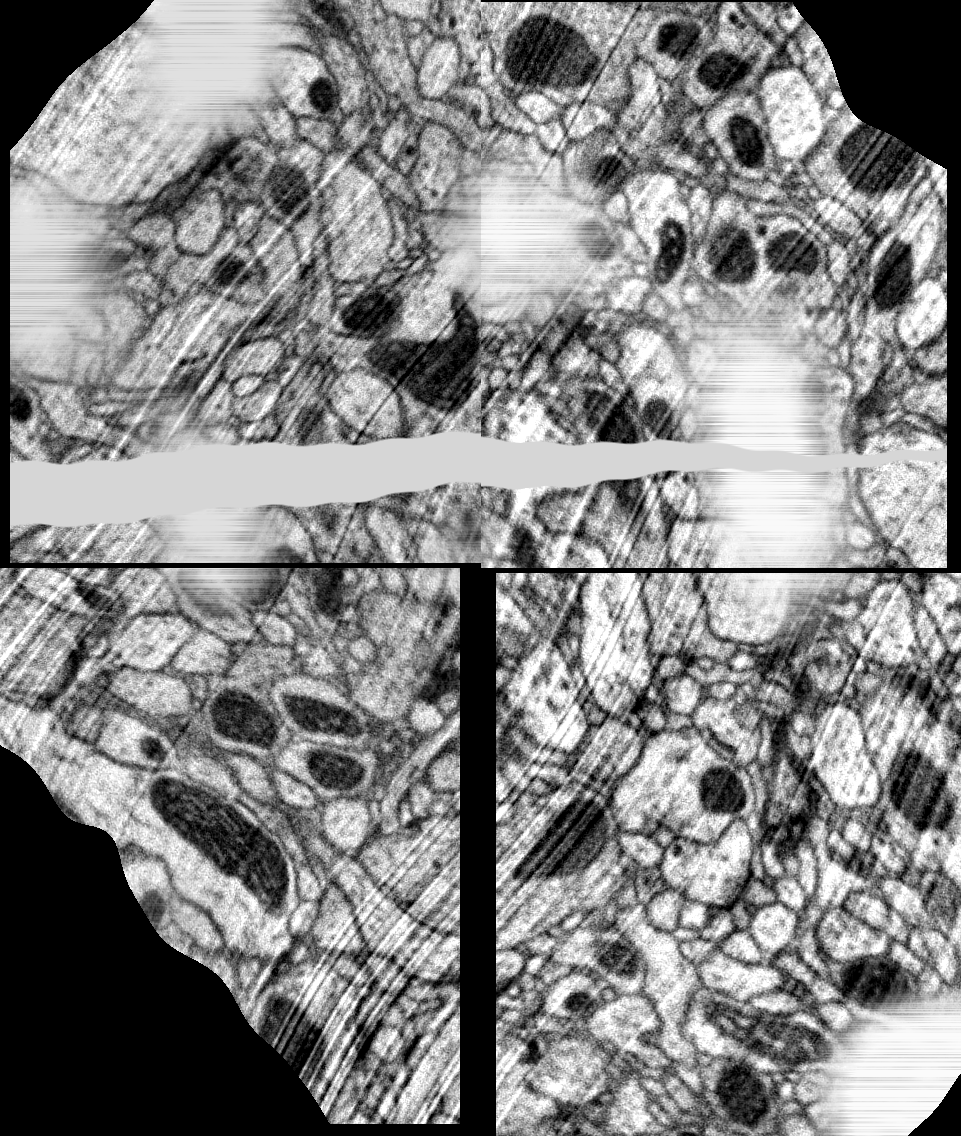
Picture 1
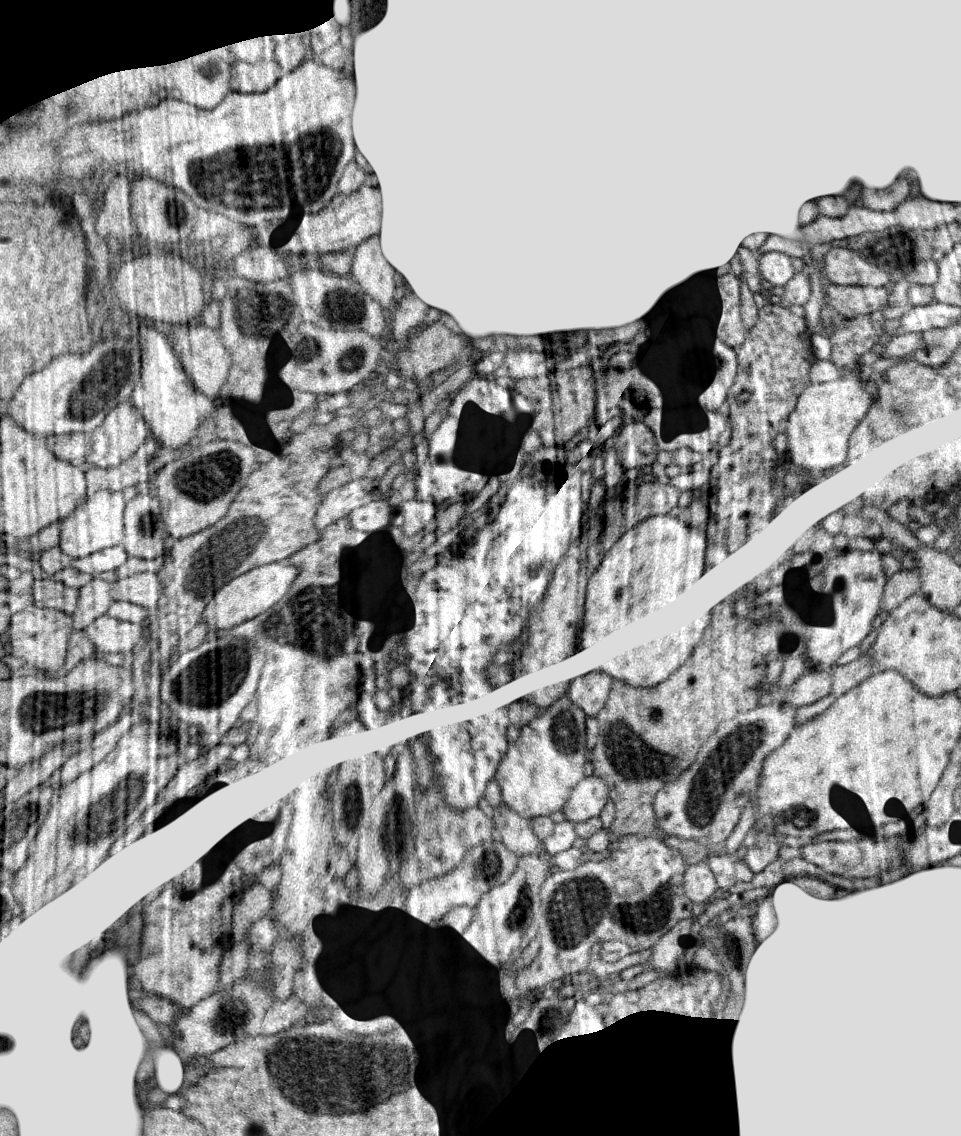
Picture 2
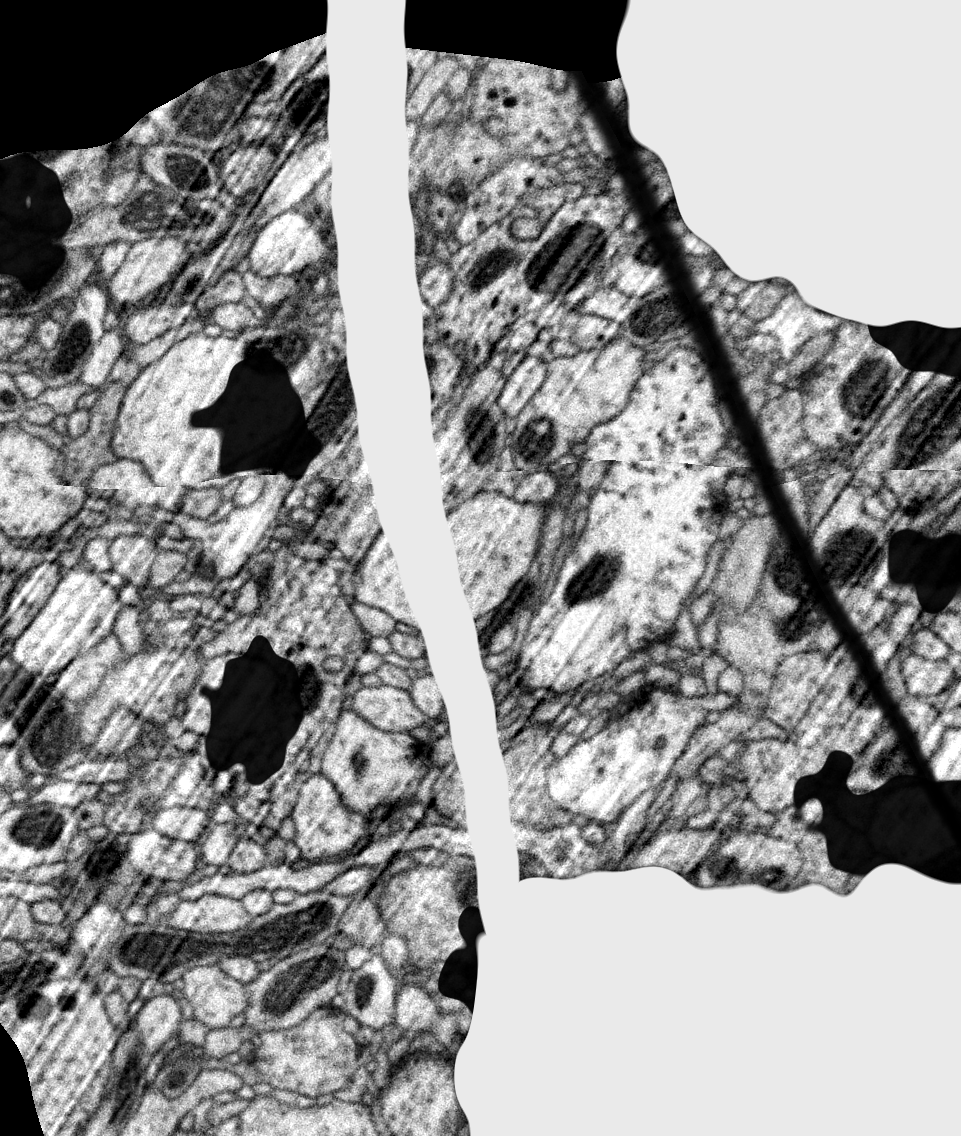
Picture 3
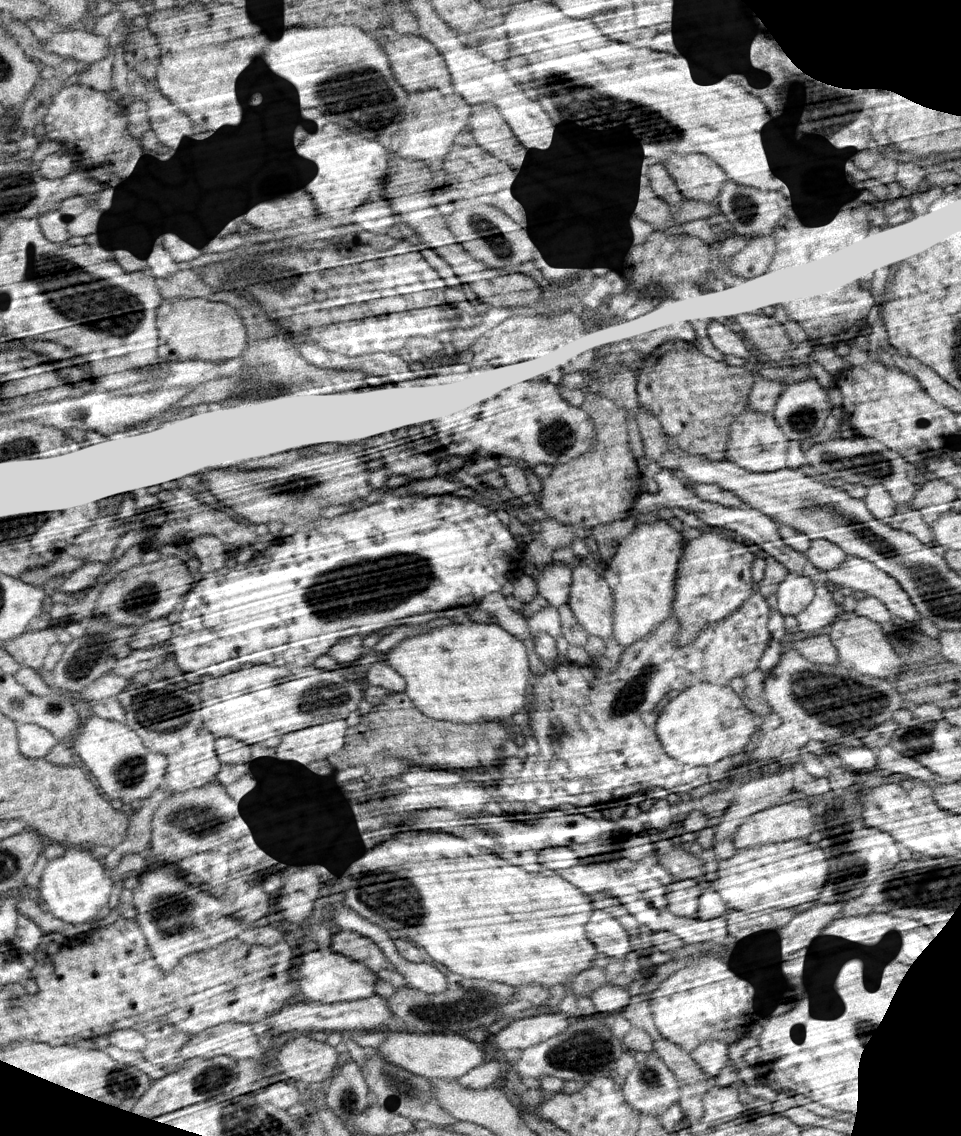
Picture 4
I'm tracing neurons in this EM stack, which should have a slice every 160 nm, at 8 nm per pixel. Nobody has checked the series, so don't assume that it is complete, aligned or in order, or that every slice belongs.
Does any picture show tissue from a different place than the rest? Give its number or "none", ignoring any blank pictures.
none

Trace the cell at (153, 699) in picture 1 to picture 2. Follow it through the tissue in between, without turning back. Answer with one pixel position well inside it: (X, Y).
(158, 288)

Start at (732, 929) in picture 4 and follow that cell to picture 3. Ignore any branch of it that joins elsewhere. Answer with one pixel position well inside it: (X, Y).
(34, 588)

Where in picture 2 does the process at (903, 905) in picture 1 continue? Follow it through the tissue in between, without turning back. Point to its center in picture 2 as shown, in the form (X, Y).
(938, 315)

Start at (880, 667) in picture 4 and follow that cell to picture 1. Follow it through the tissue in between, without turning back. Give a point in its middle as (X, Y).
(840, 936)

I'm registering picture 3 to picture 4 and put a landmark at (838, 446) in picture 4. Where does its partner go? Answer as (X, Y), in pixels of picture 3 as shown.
(316, 991)

